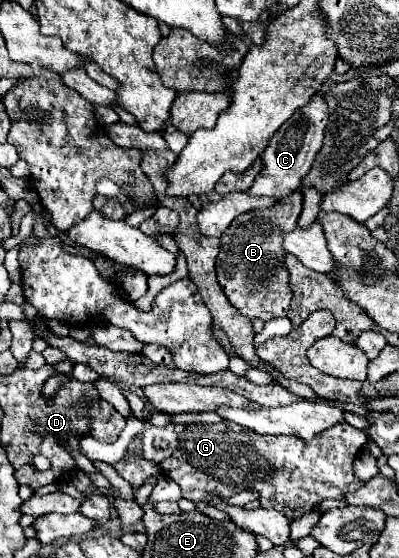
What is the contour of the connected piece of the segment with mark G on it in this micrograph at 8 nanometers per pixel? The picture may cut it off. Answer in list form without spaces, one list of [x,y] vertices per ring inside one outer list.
[[[218,422],[218,424],[186,424],[178,428],[178,450],[162,460],[162,470],[168,474],[180,488],[182,498],[190,502],[210,502],[208,496],[220,494],[224,498],[230,498],[236,492],[242,490],[258,490],[260,492],[260,504],[262,508],[274,508],[282,514],[286,514],[290,520],[300,518],[302,514],[314,510],[322,500],[344,500],[344,494],[358,490],[364,486],[362,480],[354,474],[354,460],[360,454],[362,446],[366,444],[366,436],[362,430],[352,428],[348,422],[338,422],[336,426],[320,432],[316,438],[304,442],[304,438],[298,436],[264,436],[256,434],[254,430],[248,430],[246,426],[234,424],[234,422]]]

